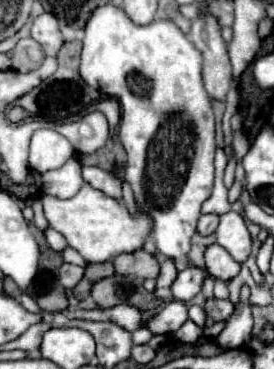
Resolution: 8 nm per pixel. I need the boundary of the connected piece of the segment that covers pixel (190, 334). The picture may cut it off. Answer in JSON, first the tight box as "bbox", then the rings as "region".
{"bbox":[174,320,202,344],"region":[[[186,320],[186,322],[182,324],[182,328],[180,328],[174,336],[176,336],[180,342],[186,342],[186,344],[196,342],[196,340],[202,336],[202,326],[194,324],[192,320]]]}

